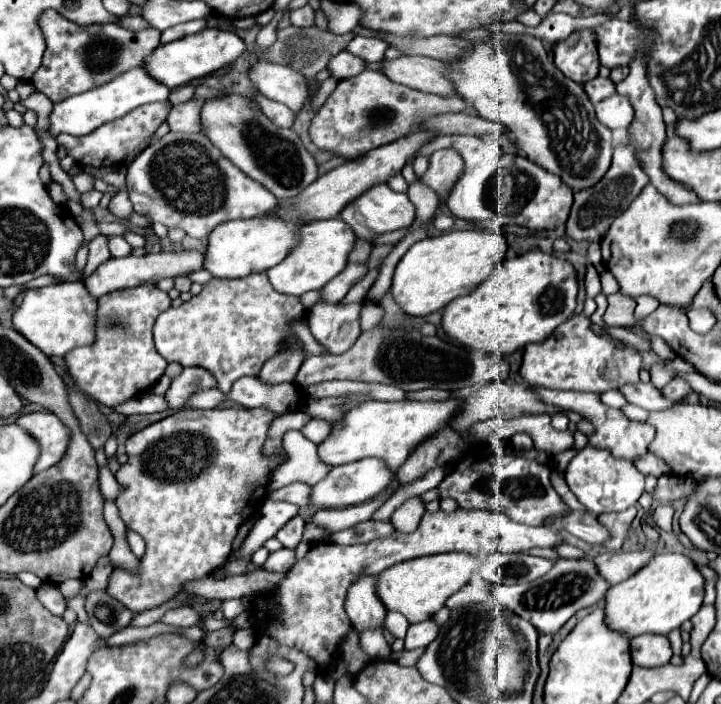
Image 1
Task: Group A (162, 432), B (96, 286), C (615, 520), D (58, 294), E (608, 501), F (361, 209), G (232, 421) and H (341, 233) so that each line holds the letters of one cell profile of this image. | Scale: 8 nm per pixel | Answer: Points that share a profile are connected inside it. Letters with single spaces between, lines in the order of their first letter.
A G
B
C
D
E
F
H

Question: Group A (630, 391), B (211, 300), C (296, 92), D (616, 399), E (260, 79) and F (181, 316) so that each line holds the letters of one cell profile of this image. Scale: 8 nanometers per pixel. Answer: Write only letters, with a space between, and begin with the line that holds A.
A
B F
C E
D

